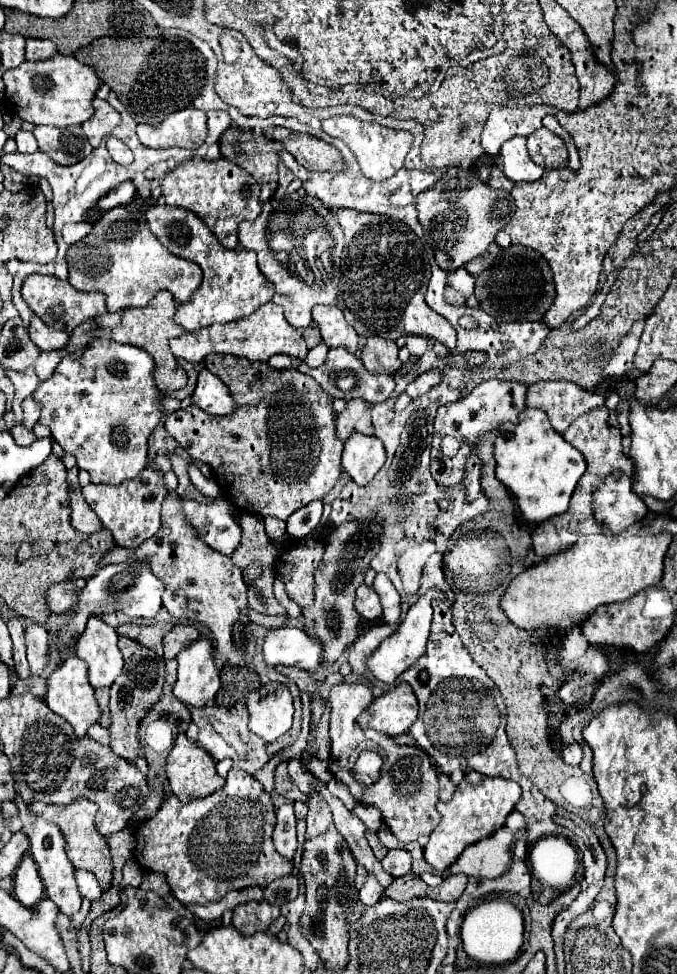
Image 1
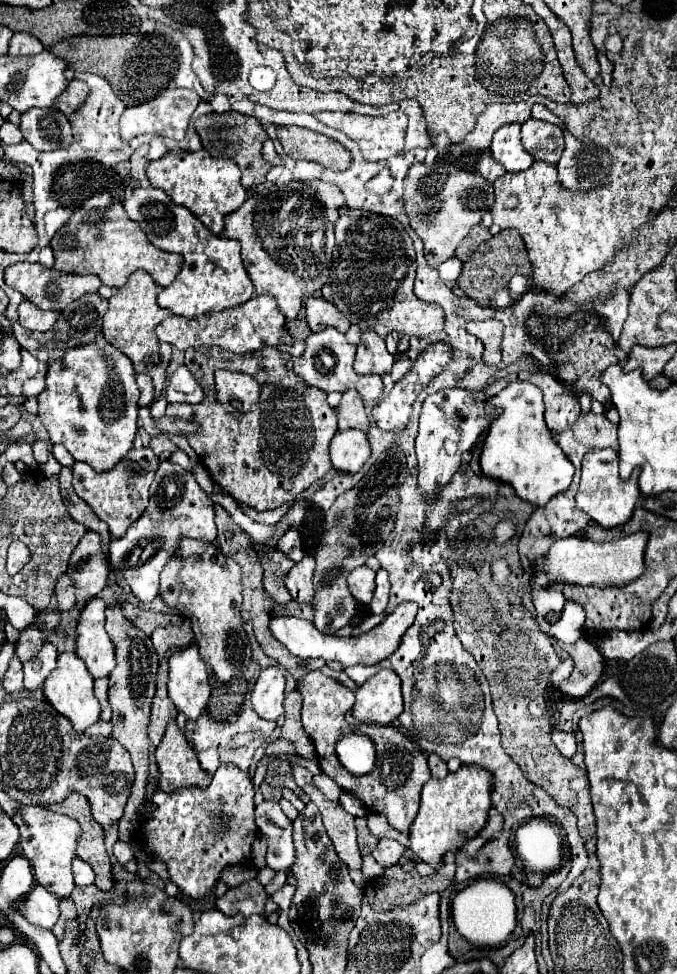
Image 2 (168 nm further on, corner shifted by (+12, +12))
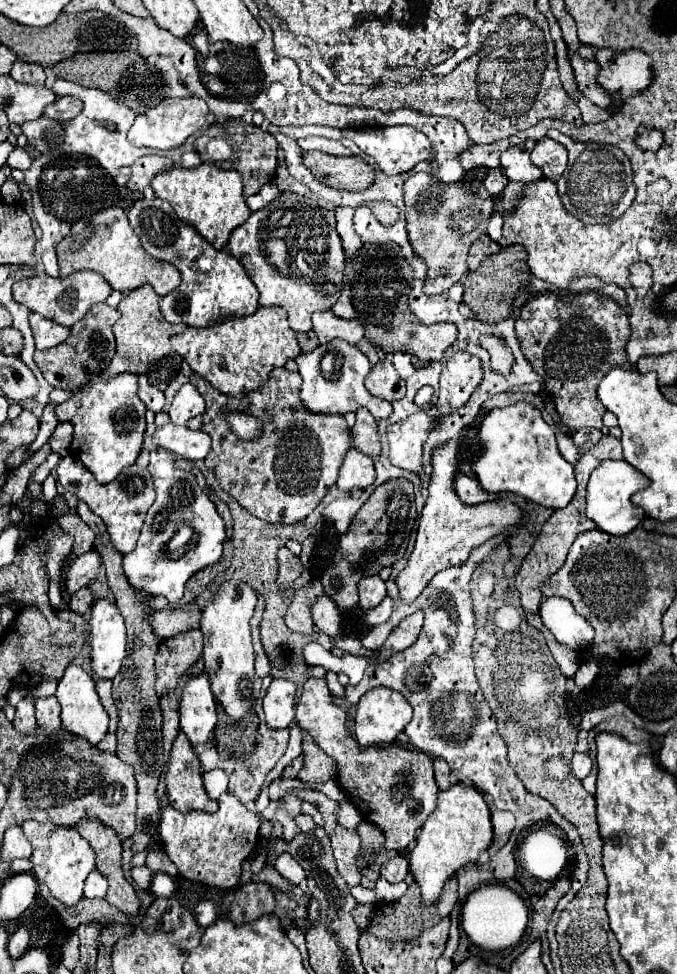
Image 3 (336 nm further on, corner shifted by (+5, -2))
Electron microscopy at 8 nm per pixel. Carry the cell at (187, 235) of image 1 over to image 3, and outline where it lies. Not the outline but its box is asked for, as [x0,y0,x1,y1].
[129,198,259,328]

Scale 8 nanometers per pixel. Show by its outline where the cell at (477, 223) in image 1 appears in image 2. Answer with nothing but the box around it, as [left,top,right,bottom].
[404,158,494,268]

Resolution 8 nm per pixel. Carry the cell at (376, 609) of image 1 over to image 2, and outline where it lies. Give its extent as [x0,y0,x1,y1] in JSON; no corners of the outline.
[348,566,374,604]

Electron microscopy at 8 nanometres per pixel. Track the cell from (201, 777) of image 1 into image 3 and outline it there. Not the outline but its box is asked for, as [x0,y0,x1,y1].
[165,732,217,812]

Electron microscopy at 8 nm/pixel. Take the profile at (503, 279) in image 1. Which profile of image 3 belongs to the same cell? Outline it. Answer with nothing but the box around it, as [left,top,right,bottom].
[463,246,529,322]

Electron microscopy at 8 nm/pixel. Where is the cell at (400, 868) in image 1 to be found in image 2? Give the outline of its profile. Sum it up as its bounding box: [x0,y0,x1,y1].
[372,838,404,866]

